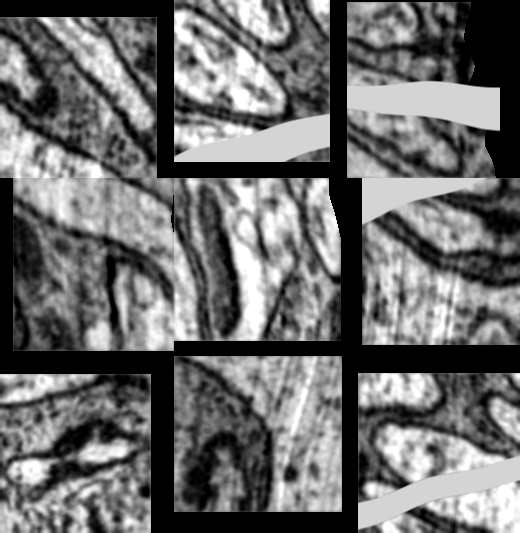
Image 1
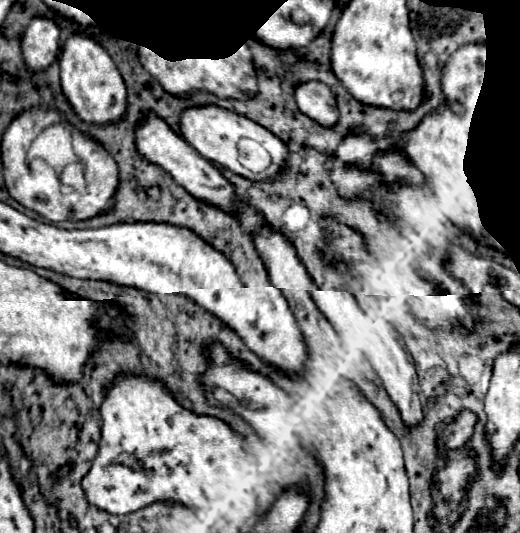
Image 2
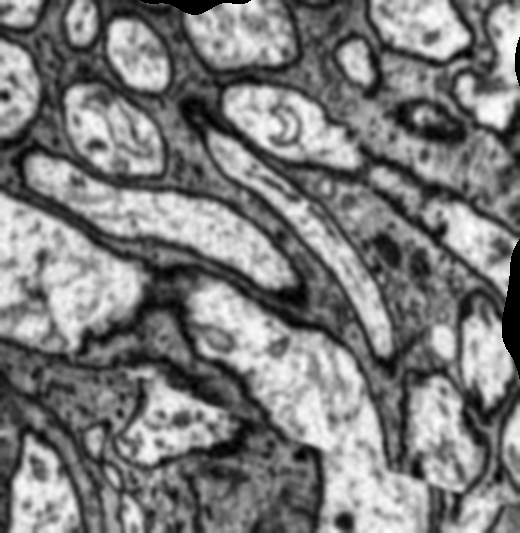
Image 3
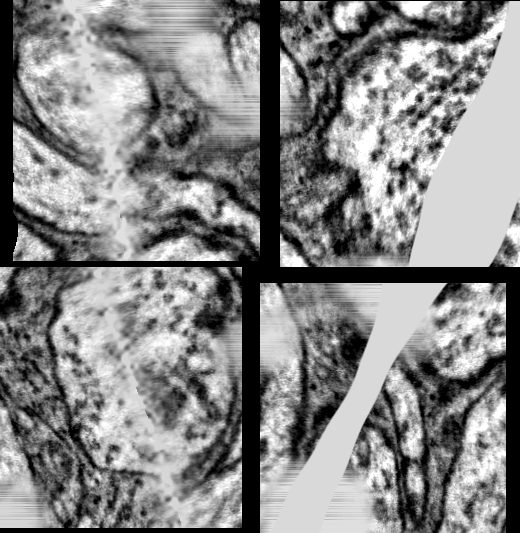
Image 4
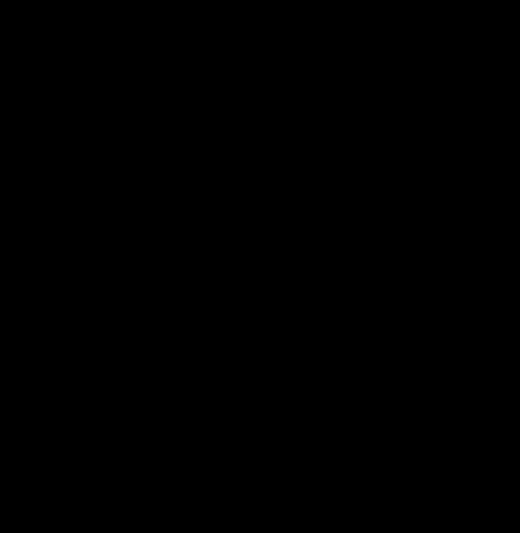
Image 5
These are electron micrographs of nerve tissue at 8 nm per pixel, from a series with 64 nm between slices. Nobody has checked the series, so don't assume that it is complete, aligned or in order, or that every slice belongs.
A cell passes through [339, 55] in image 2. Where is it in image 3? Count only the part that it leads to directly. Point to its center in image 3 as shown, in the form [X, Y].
[407, 0]

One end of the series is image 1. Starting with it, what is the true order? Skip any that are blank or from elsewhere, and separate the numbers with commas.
1, 3, 2, 4

